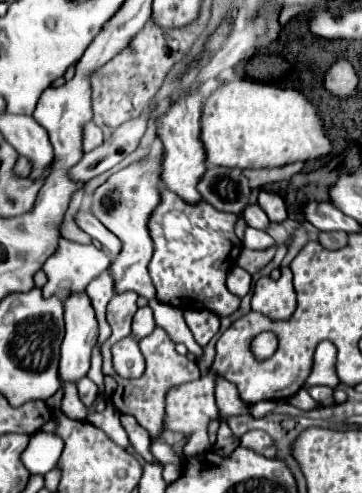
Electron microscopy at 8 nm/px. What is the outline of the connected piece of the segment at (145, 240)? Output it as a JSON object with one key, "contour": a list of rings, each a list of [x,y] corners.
{"contour":[[[164,153],[156,157],[146,157],[128,165],[126,169],[114,173],[104,185],[100,185],[92,195],[92,213],[122,239],[122,251],[110,265],[110,273],[116,281],[116,293],[136,291],[148,301],[156,297],[154,283],[150,279],[148,265],[154,251],[154,241],[150,237],[148,221],[154,209],[162,201],[162,159]]]}

